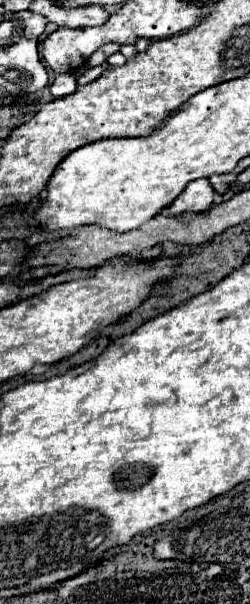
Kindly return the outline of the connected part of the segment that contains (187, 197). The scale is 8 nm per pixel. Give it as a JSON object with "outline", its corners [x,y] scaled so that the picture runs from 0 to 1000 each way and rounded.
{"outline":[[[792,296],[760,303],[760,310],[744,310],[744,316],[712,323],[712,329],[696,329],[696,336],[680,339],[680,353],[688,356],[800,353],[840,346],[848,336],[856,336],[856,313],[840,310],[832,296]]]}

